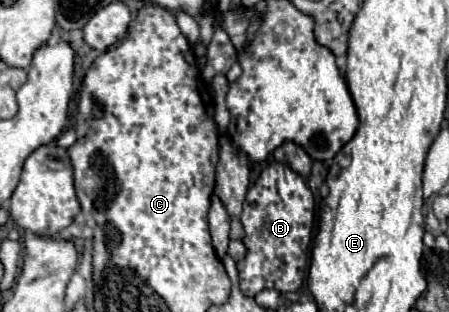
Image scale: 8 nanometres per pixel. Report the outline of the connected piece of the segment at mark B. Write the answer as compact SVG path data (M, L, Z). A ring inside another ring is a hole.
M273 160L261 170L255 184L247 190L241 214L247 256L237 262L237 270L241 292L245 296L255 296L265 288L275 288L279 292L299 290L309 260L311 232L315 222L313 206L315 200L311 190L287 164Z

